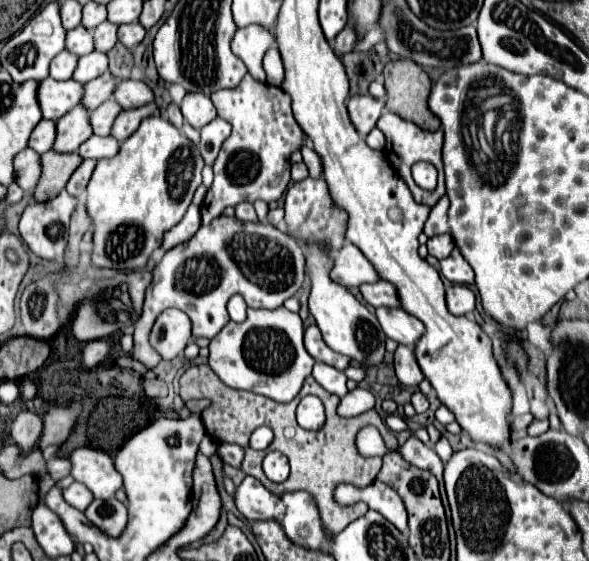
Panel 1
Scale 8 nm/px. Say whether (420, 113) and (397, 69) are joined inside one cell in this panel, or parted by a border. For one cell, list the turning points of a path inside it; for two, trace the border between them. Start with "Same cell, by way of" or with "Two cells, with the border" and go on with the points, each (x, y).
Same cell, by way of (404, 91)

